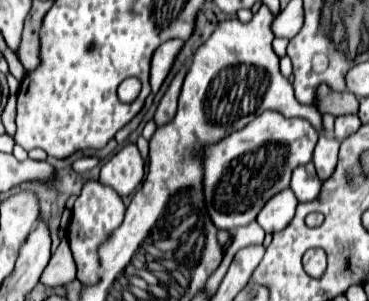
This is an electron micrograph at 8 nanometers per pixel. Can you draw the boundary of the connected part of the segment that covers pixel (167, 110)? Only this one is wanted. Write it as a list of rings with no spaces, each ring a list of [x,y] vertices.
[[[181,67],[175,77],[171,79],[165,95],[161,97],[159,101],[159,107],[155,111],[155,123],[157,125],[165,125],[167,121],[171,121],[171,117],[175,115],[177,111],[177,97],[181,93],[181,85],[183,85],[183,77],[185,77],[185,67]]]

